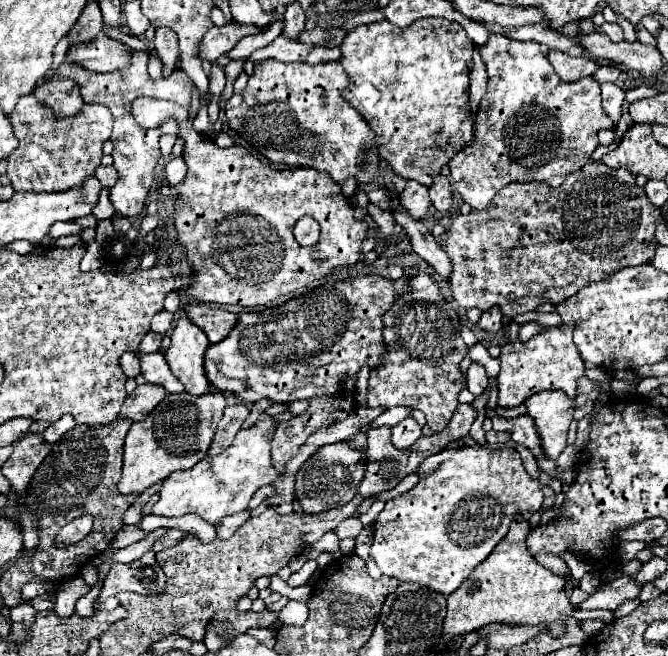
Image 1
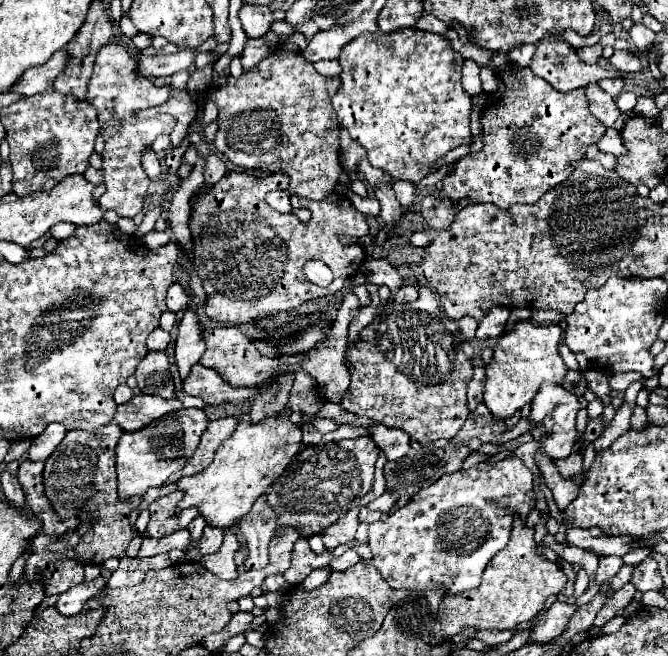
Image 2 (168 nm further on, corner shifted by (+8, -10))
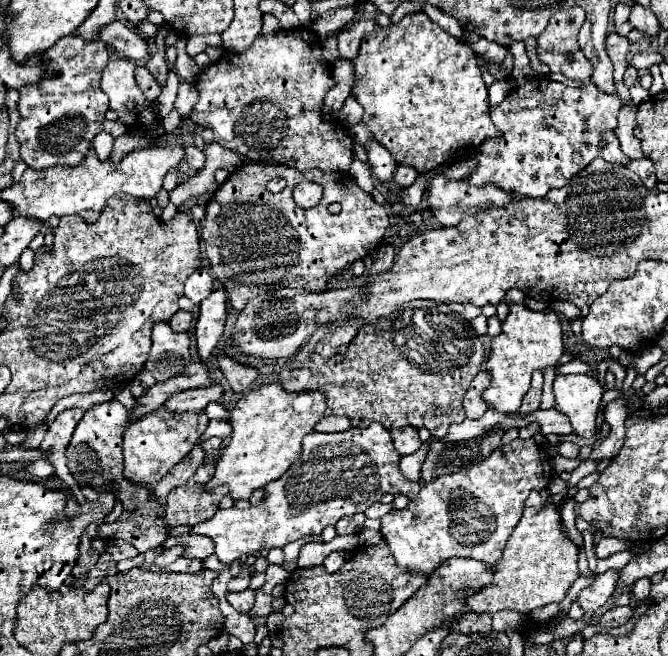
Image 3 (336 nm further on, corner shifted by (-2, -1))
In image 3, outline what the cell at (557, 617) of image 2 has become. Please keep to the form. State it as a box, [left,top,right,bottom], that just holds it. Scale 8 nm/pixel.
[579,569,621,611]

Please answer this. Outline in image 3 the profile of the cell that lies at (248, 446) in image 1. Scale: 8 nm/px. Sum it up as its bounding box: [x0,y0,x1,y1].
[207,383,325,499]

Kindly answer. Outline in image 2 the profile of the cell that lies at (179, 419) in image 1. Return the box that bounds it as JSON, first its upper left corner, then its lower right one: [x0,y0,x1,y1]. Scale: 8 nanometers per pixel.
[117,408,209,500]

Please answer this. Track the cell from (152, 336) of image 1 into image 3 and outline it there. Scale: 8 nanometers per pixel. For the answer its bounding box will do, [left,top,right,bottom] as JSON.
[169,311,193,331]

